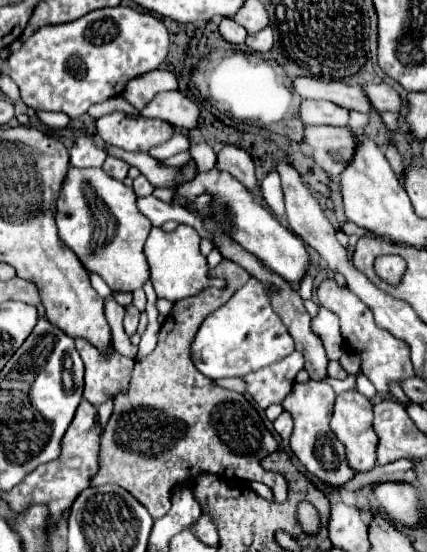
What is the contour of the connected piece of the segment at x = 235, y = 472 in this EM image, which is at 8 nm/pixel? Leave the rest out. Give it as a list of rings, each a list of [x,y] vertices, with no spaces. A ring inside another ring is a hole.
[[[222,260],[216,268],[210,270],[212,278],[226,280],[226,288],[208,288],[198,296],[184,298],[174,304],[172,312],[168,314],[160,334],[158,334],[158,346],[156,350],[146,356],[140,364],[134,366],[130,388],[124,394],[118,394],[114,398],[114,410],[112,416],[104,428],[104,434],[100,438],[100,470],[96,476],[92,476],[90,484],[116,484],[128,490],[140,504],[146,506],[154,520],[165,516],[170,503],[170,490],[180,482],[194,482],[198,474],[210,472],[216,476],[222,476],[224,480],[256,480],[272,488],[274,502],[286,500],[286,480],[276,472],[266,472],[260,466],[260,460],[272,452],[278,450],[278,442],[272,436],[272,432],[264,426],[260,414],[252,404],[238,392],[230,392],[226,388],[216,386],[210,378],[200,374],[196,366],[190,360],[190,342],[194,334],[198,332],[202,320],[220,308],[224,302],[230,300],[230,296],[248,282],[248,272],[242,270],[238,264],[230,260]]]

